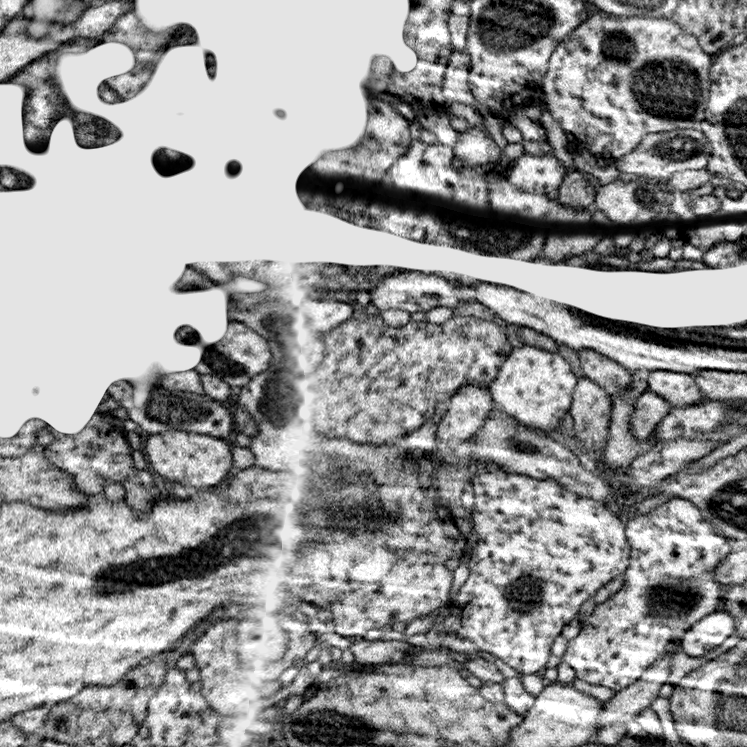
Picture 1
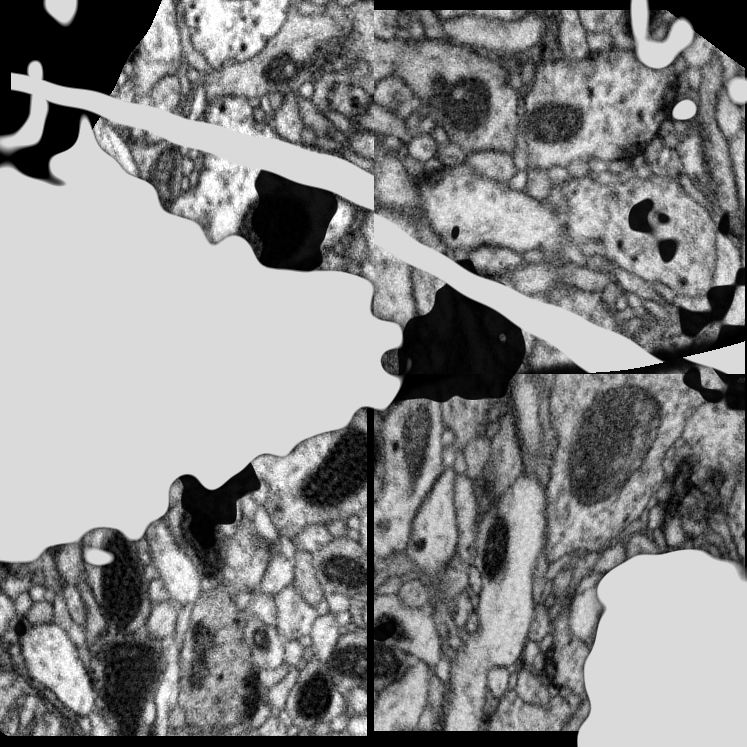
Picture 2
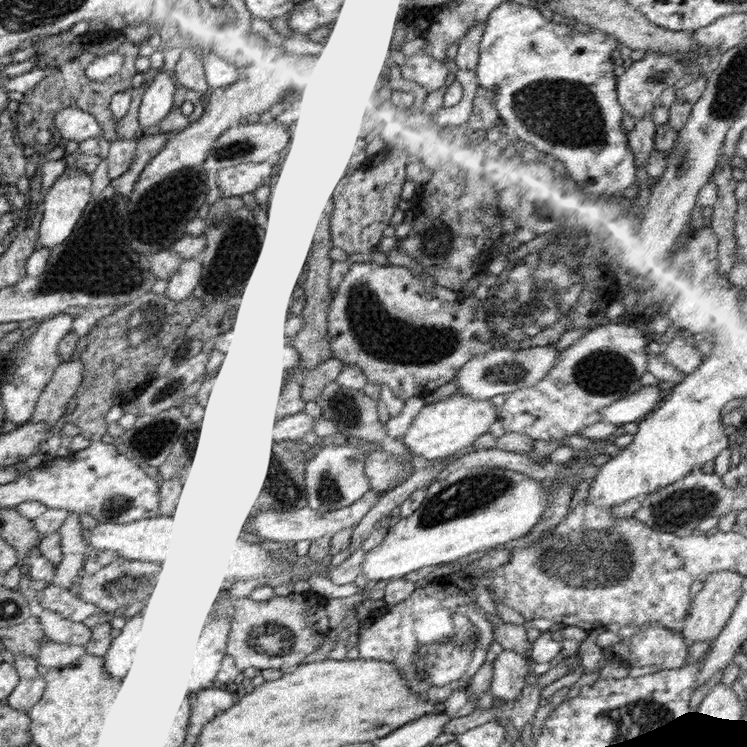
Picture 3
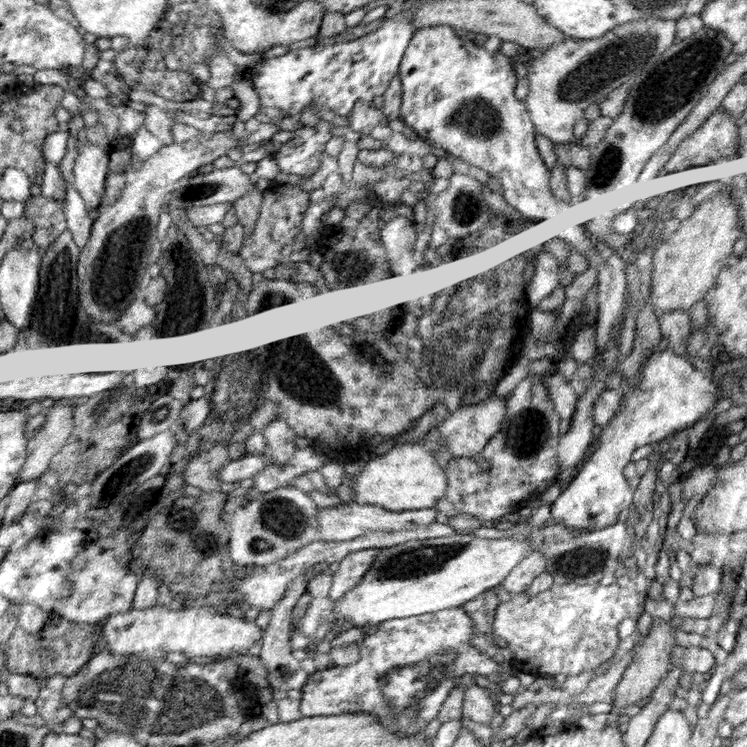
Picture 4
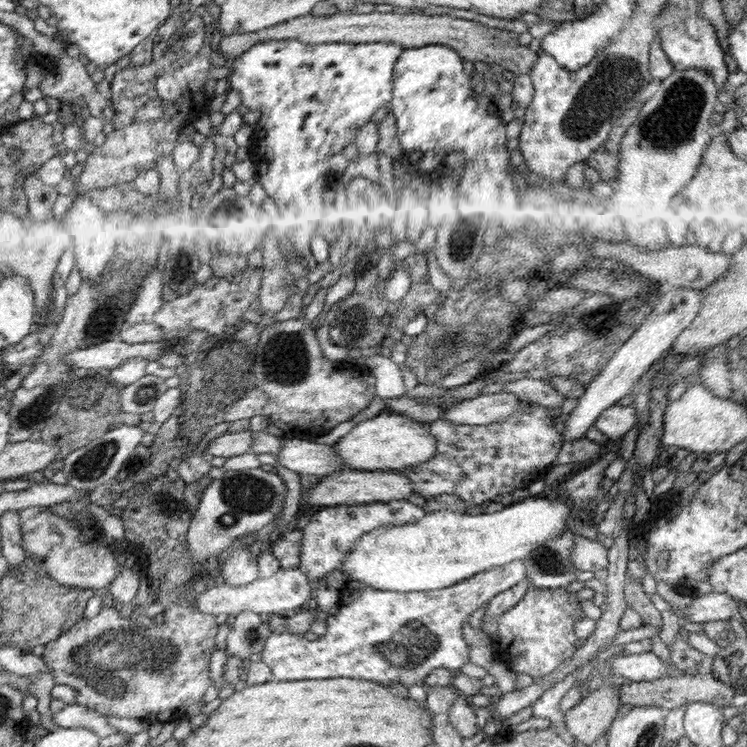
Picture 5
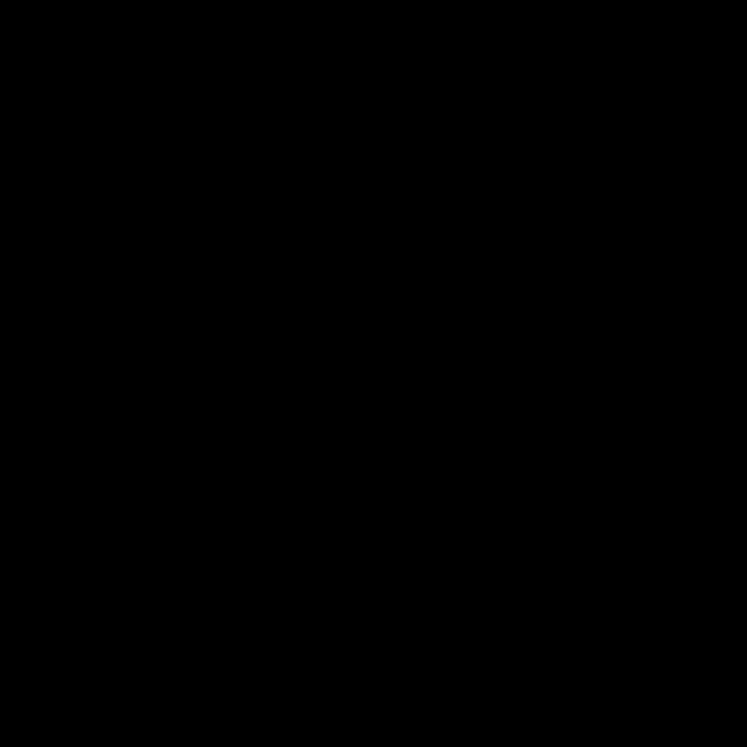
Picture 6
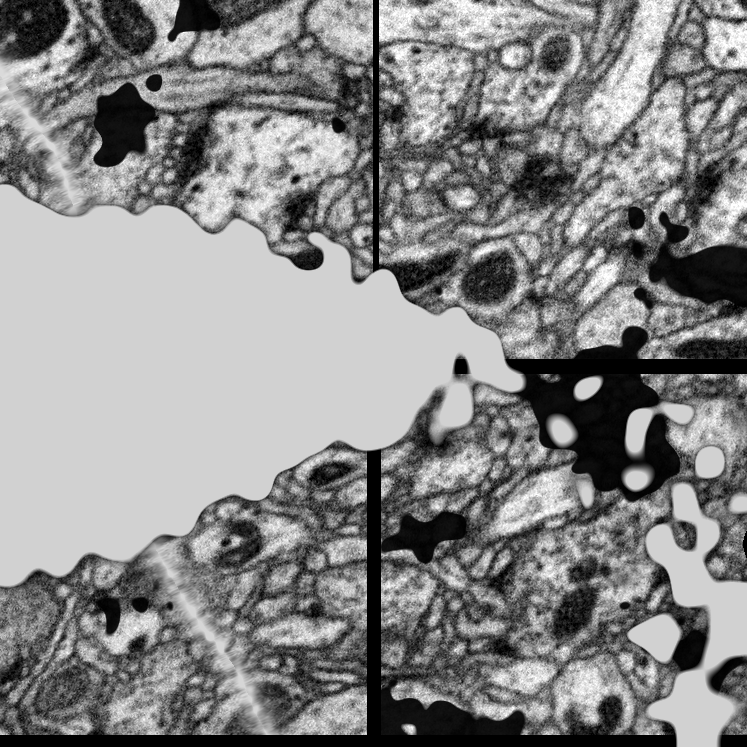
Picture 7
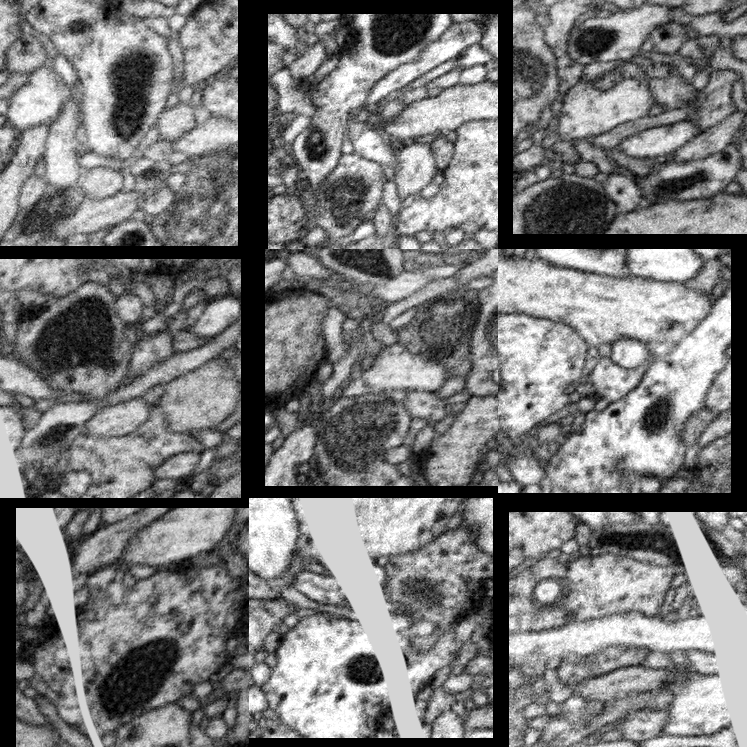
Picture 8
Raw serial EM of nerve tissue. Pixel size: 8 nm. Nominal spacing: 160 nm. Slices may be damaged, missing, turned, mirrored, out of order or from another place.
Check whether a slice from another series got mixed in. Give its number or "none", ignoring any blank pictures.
1

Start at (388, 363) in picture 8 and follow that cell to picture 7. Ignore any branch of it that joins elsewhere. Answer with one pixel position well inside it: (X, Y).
(134, 633)

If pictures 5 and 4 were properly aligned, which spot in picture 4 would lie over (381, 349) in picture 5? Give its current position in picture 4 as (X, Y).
(399, 335)

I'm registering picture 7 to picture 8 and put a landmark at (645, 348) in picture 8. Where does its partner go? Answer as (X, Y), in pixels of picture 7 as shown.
(542, 60)

